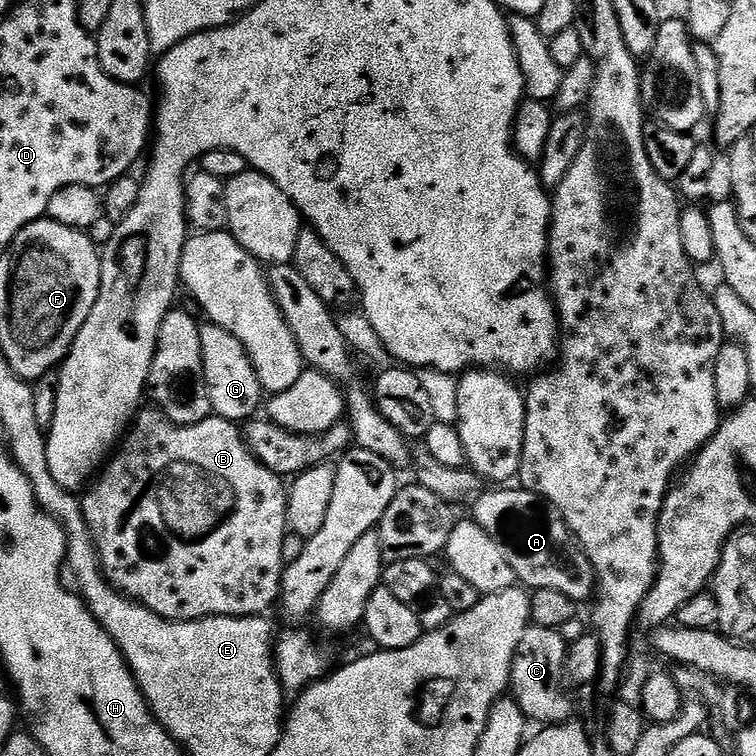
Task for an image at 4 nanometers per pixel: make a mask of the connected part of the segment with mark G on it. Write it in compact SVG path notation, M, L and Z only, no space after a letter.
M211 322L200 324L200 337L202 338L202 366L213 413L237 422L247 422L253 419L259 413L256 411L259 408L261 411L262 408L262 400L260 404L262 389L258 382L258 374L242 342L238 342L234 334L222 330L222 326Z

